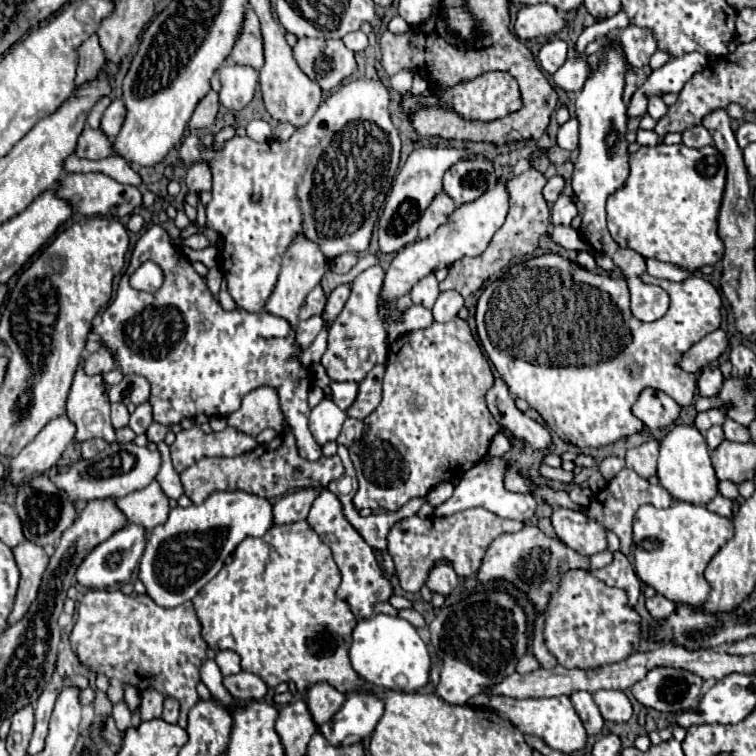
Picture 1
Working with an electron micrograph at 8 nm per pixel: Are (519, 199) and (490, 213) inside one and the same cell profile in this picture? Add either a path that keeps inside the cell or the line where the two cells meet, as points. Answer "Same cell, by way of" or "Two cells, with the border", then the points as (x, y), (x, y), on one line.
Two cells, with the border (484, 252), (488, 245), (490, 245), (490, 241), (494, 238), (496, 231), (504, 225), (504, 221), (506, 221), (508, 216), (509, 193), (507, 181)

